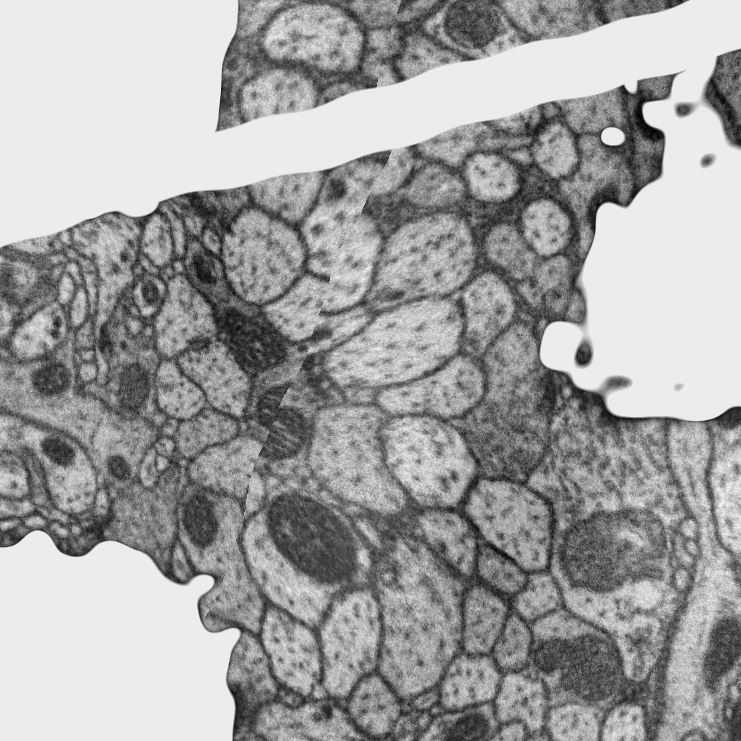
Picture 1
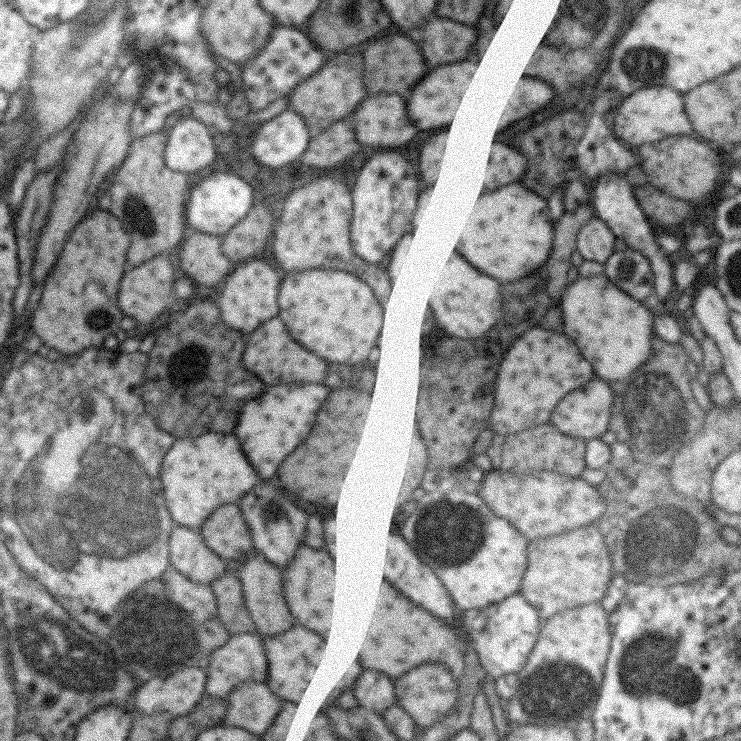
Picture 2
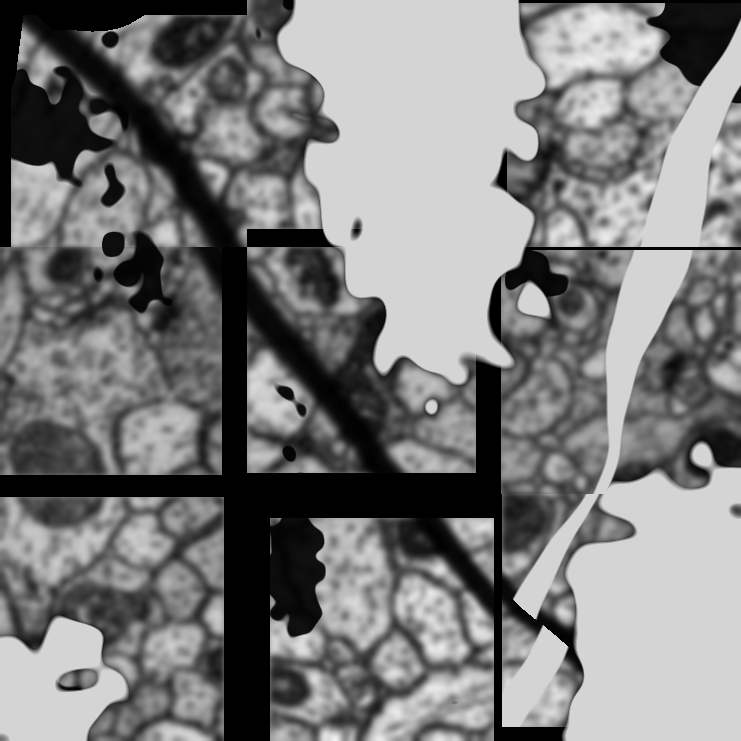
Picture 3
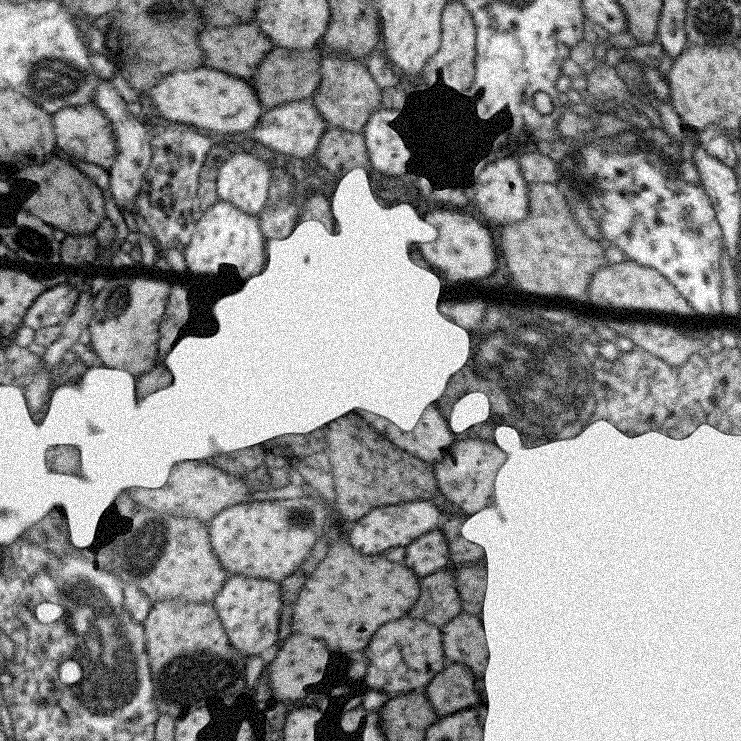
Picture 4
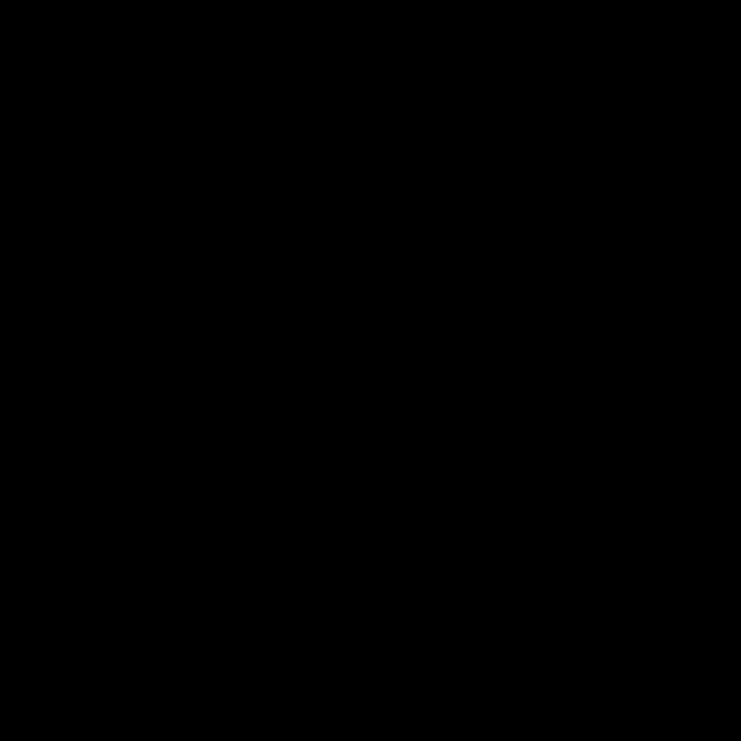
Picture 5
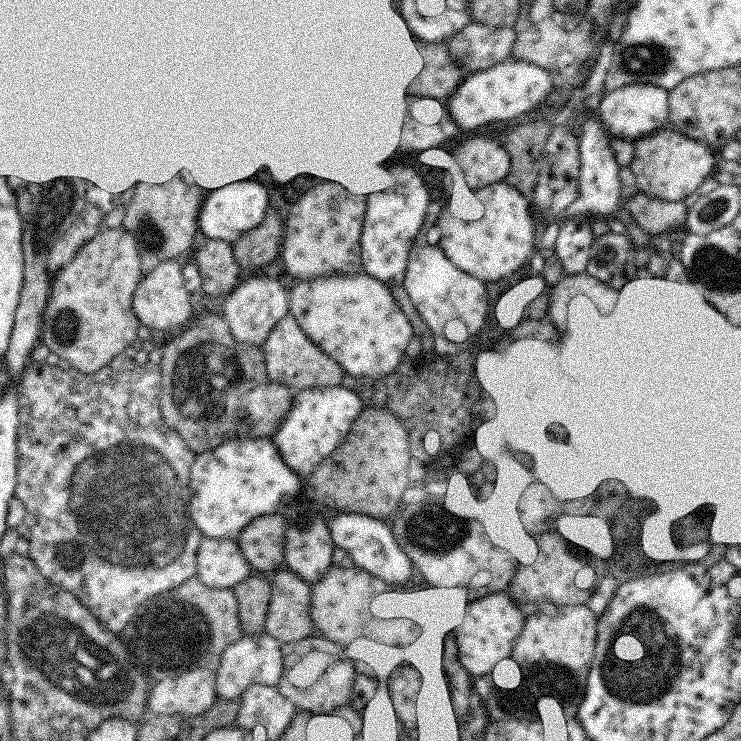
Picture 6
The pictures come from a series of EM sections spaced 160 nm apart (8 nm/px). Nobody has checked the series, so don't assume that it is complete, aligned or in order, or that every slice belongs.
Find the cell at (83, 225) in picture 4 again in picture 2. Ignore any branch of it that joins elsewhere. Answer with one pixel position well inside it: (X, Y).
(685, 168)

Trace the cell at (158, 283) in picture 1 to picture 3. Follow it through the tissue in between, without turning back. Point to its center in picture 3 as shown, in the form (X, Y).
(572, 306)

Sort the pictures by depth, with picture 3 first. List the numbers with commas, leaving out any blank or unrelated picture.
3, 1, 2, 6, 4

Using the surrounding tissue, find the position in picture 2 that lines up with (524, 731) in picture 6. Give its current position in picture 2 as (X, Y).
(547, 738)

